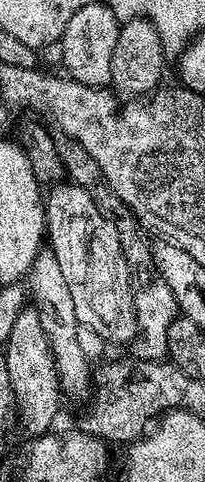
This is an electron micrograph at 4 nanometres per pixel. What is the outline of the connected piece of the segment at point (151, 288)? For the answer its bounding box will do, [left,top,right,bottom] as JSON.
[55,135,179,360]

